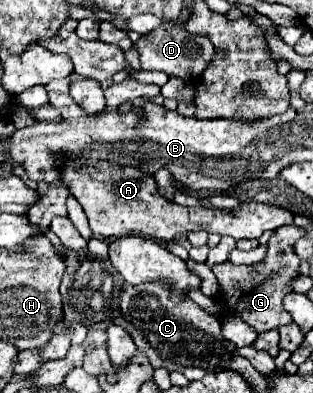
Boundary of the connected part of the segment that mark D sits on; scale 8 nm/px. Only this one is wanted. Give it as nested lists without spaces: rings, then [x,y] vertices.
[[[160,27],[148,35],[142,35],[134,45],[138,47],[142,69],[164,71],[166,75],[178,75],[182,79],[192,79],[192,77],[196,79],[208,67],[214,53],[214,45],[210,43],[208,37],[190,35],[182,27],[172,27],[172,29]]]

